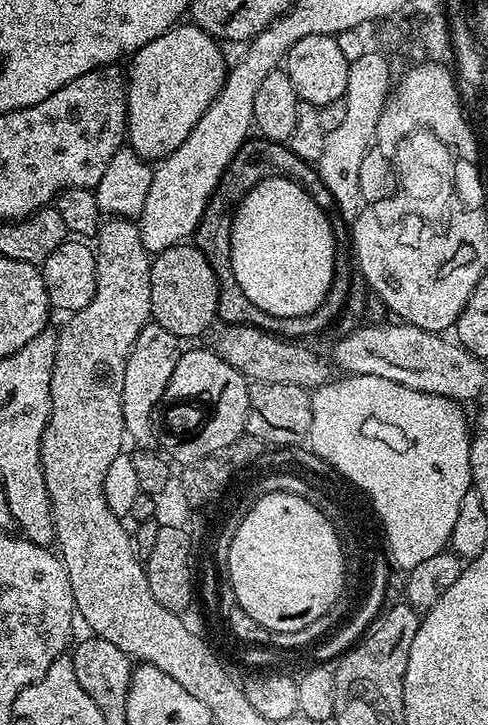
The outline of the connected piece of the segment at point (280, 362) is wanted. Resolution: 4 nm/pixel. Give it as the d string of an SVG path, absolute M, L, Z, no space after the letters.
M224 324L216 336L214 351L222 357L234 370L238 370L249 381L261 384L289 384L299 388L315 390L329 383L328 368L330 364L316 352L311 352L304 342L284 340L272 332L258 330L254 326Z

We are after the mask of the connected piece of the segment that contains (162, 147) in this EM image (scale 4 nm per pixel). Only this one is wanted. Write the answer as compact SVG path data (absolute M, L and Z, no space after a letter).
M180 22L154 38L137 52L131 53L132 65L126 68L128 90L128 122L126 140L132 151L142 160L159 162L173 152L194 130L203 114L219 95L226 77L226 63L220 53L221 45L216 37L206 34L191 22Z

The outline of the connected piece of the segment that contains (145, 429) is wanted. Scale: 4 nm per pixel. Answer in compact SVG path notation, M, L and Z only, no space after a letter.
M149 322L138 334L134 346L128 355L126 362L126 374L122 382L122 418L124 430L129 441L136 443L135 447L140 450L152 450L156 445L156 407L161 407L164 391L170 382L170 374L174 374L174 366L178 366L178 358L182 351L181 337L170 334L162 325Z

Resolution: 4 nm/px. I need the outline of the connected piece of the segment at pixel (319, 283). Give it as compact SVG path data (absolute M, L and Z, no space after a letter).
M272 174L267 178L257 182L252 189L239 197L240 205L236 208L236 214L231 217L232 222L232 266L234 278L238 280L242 291L250 298L258 310L266 310L266 314L274 314L282 318L294 318L295 316L305 316L310 314L319 304L324 301L326 294L332 285L332 277L336 274L336 235L332 233L332 227L328 221L328 213L323 212L315 204L313 198L308 193L308 189L286 175Z

